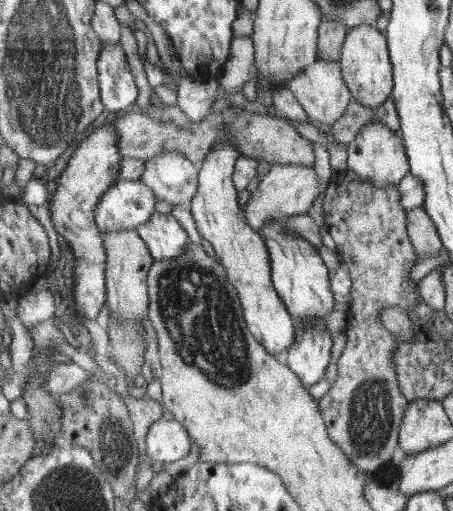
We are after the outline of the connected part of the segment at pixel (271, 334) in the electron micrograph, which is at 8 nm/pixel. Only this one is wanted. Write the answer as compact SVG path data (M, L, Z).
M233 137L215 139L211 155L207 155L204 164L200 166L198 193L190 206L197 230L212 244L223 268L227 269L229 281L234 283L235 289L239 291L247 327L268 352L279 355L295 345L298 337L297 320L291 316L274 286L271 253L263 235L251 228L244 209L239 205L238 188L234 185L234 172L239 157L242 157L242 152L233 143Z

